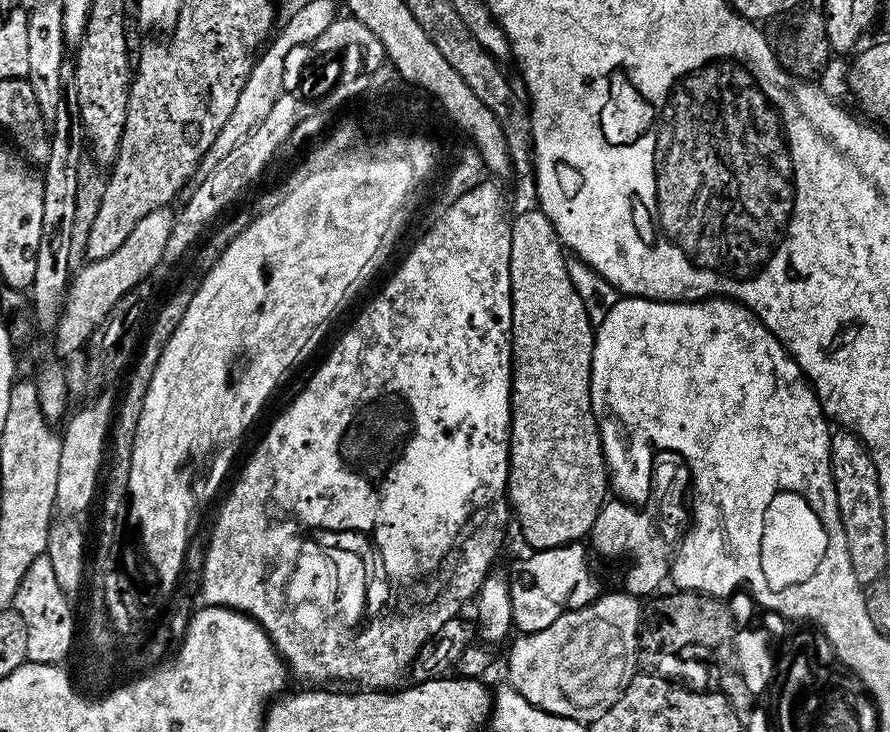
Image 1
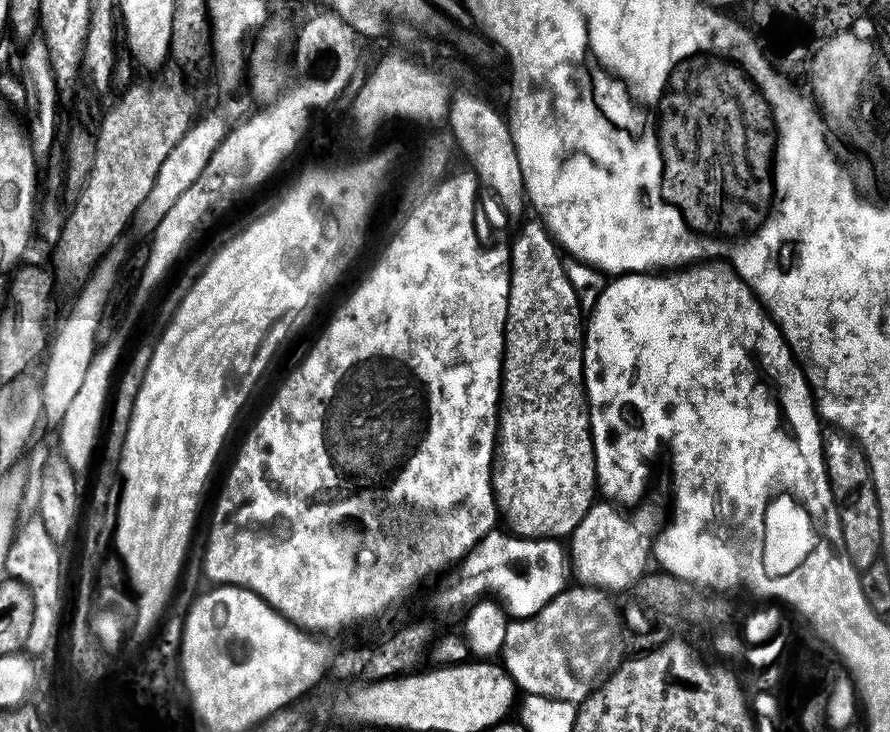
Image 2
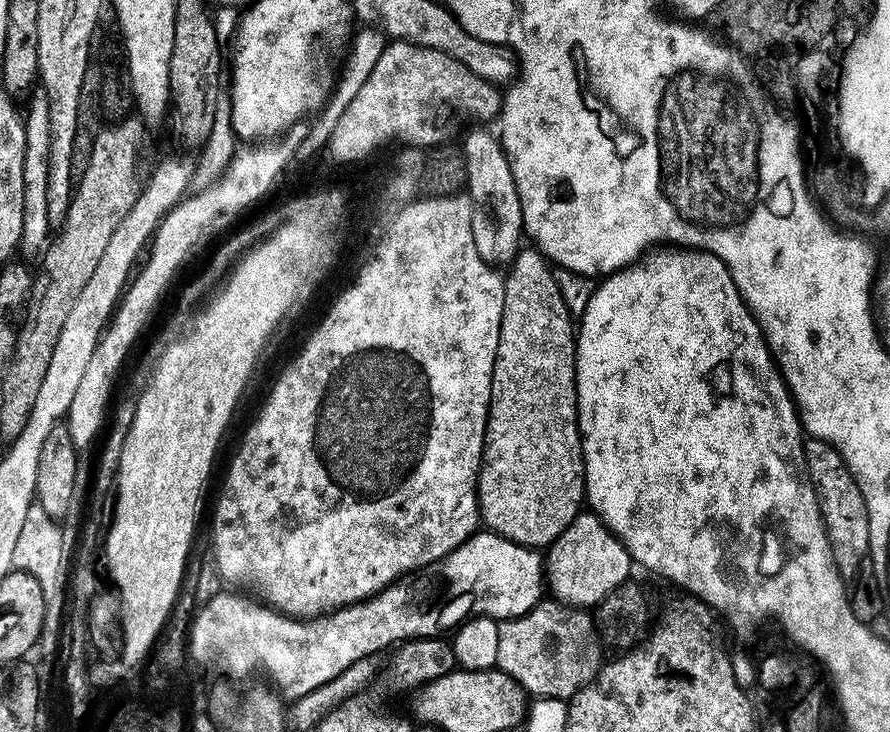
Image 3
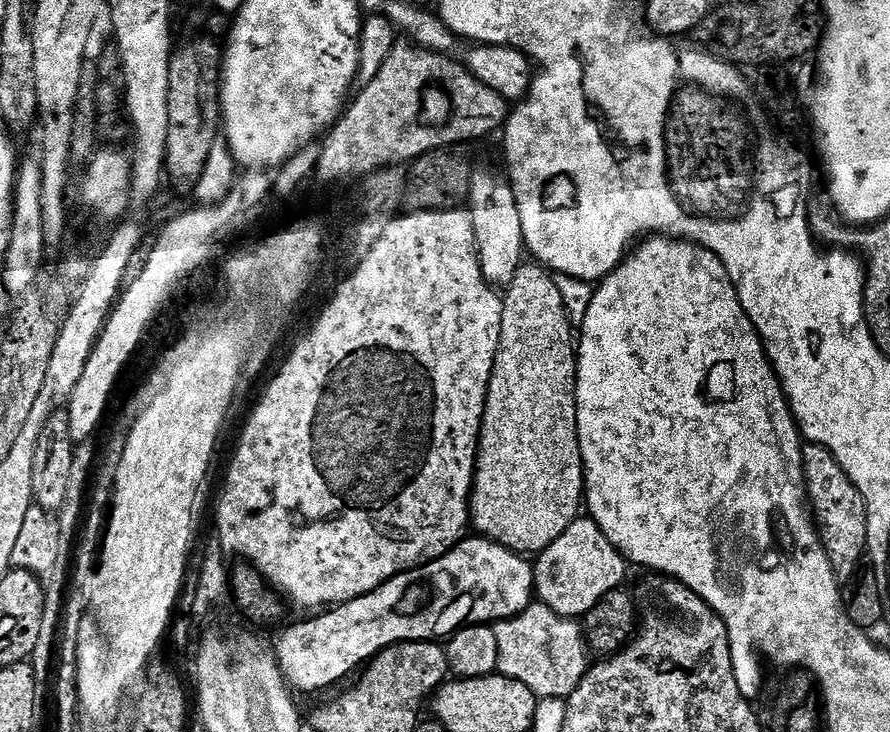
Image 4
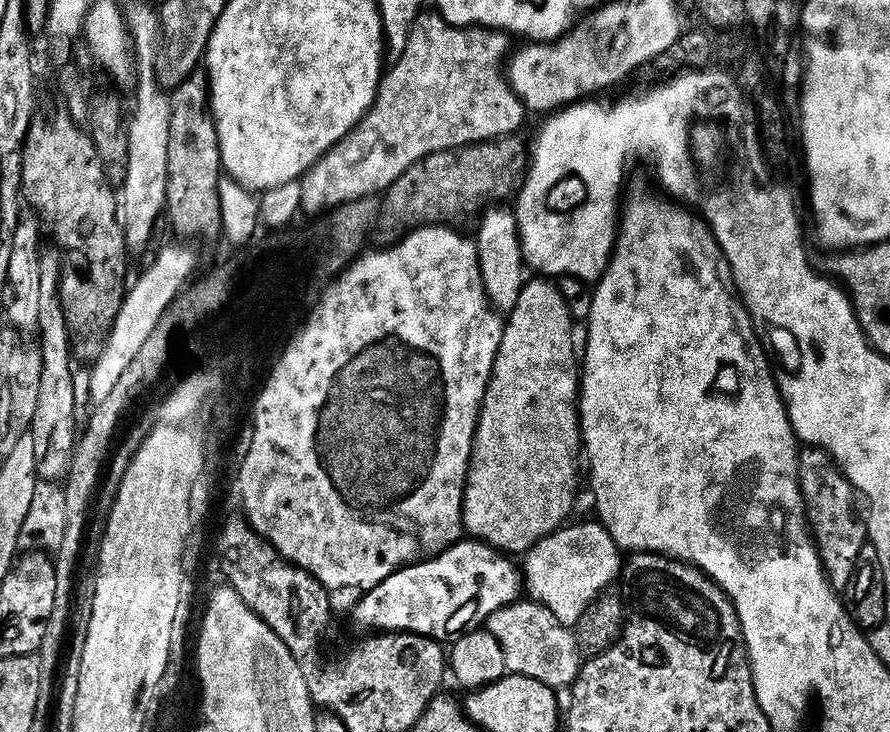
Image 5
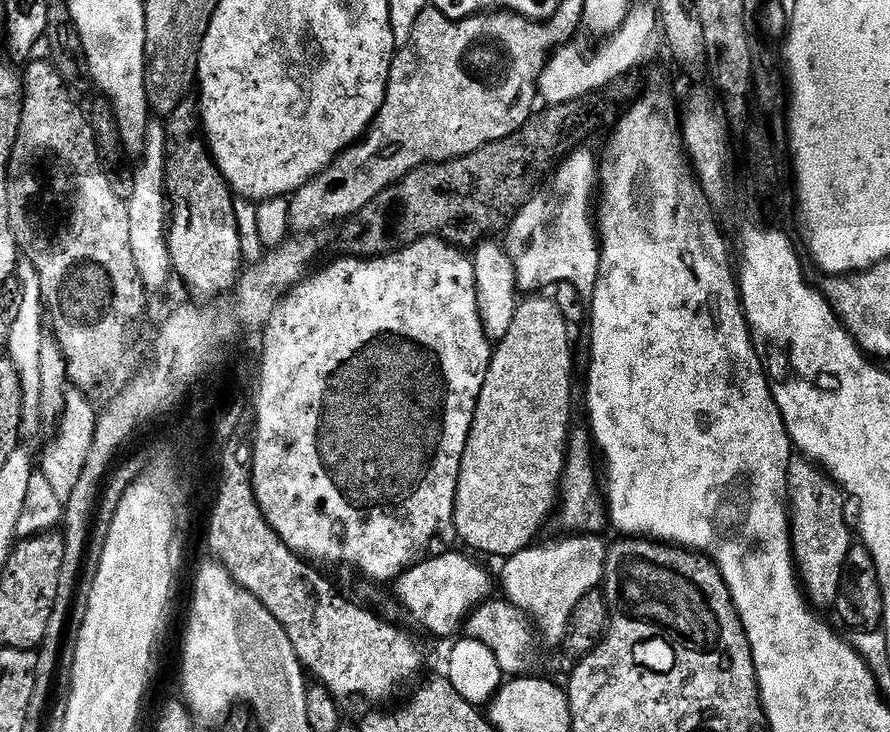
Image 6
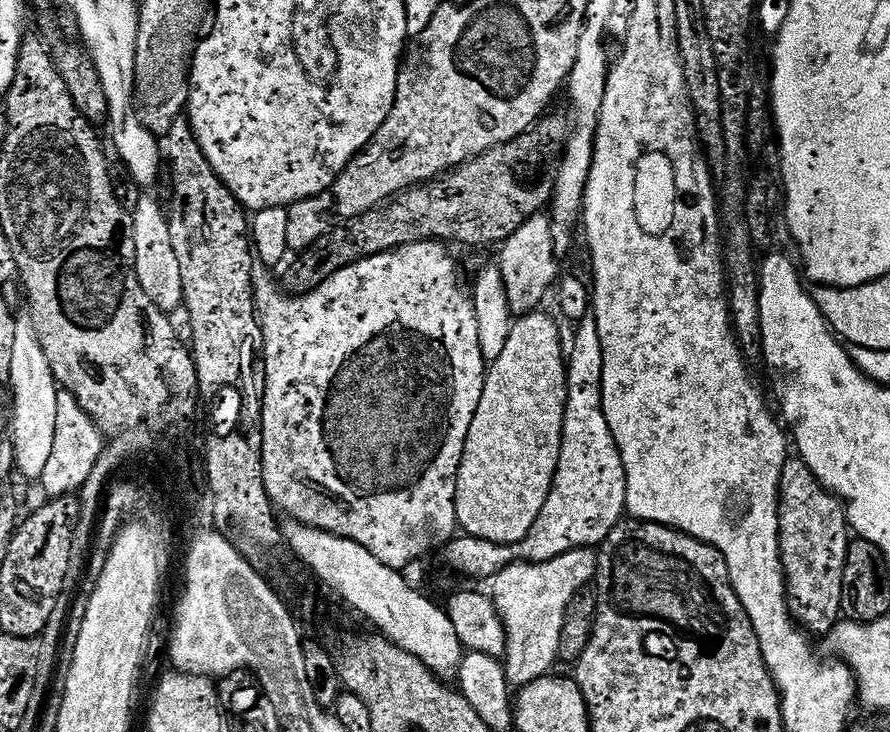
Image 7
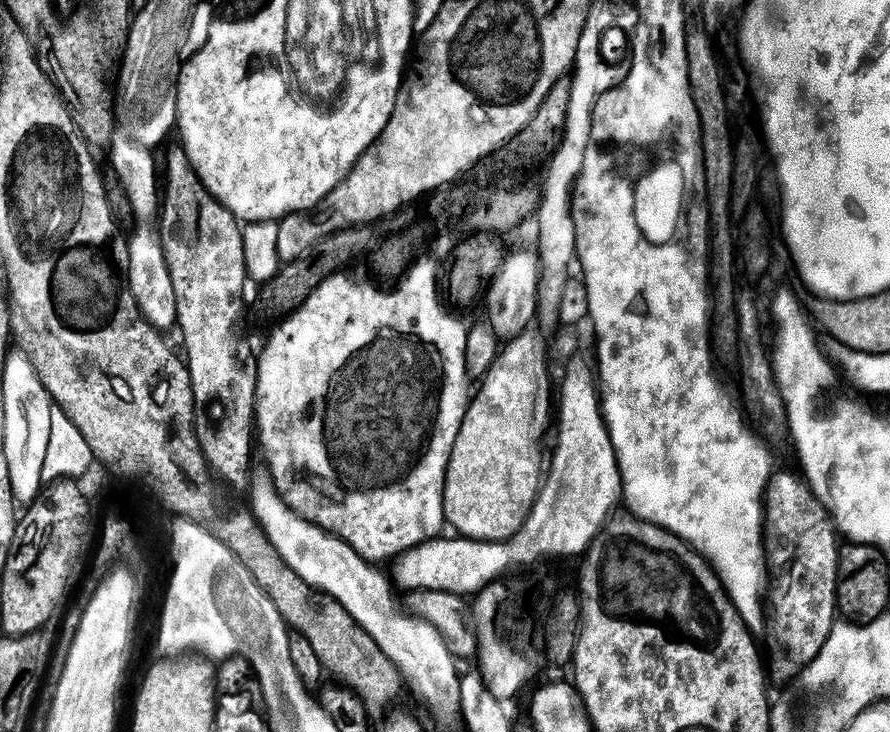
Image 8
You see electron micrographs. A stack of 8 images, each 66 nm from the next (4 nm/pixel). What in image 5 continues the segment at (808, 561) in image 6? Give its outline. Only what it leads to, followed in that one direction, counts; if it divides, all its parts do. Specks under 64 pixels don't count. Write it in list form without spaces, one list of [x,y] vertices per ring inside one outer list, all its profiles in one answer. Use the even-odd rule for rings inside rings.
[[[801,447],[798,470],[804,516],[816,550],[820,553],[820,565],[824,568],[828,583],[836,590],[843,590],[848,587],[854,566],[858,562],[858,554],[862,554],[862,546],[869,539],[865,521],[856,517],[857,493],[832,455],[822,448]]]

